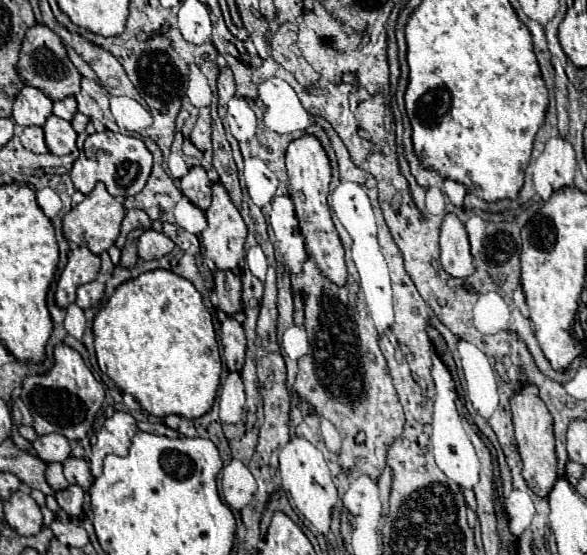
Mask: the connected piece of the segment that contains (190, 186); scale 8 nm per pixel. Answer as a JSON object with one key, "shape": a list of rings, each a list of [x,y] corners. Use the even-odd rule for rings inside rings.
{"shape":[[[191,167],[187,175],[181,177],[181,191],[191,203],[195,203],[199,209],[207,209],[211,205],[211,181],[203,167]]]}

